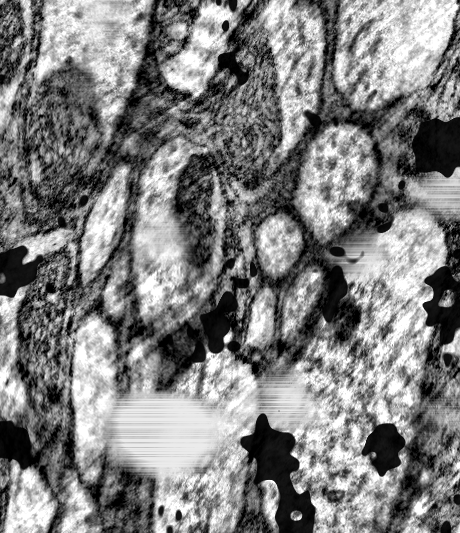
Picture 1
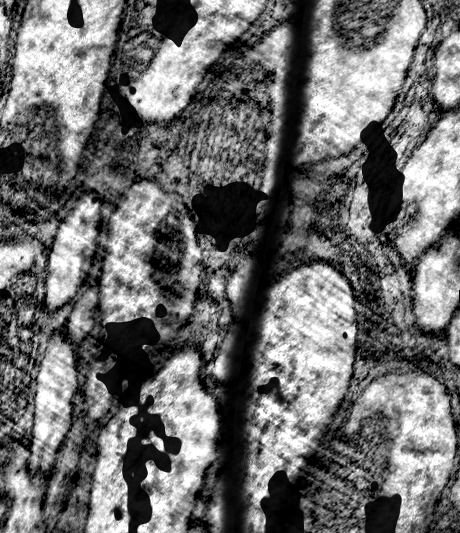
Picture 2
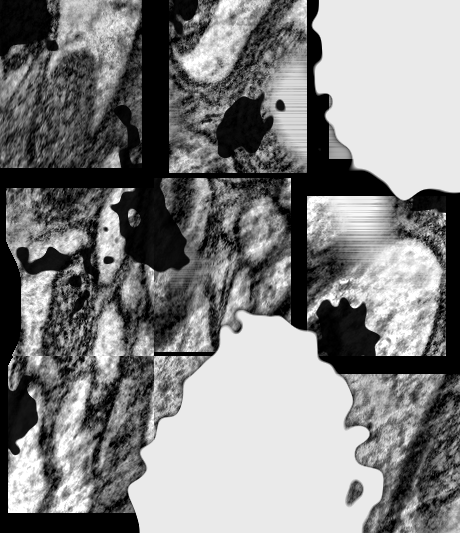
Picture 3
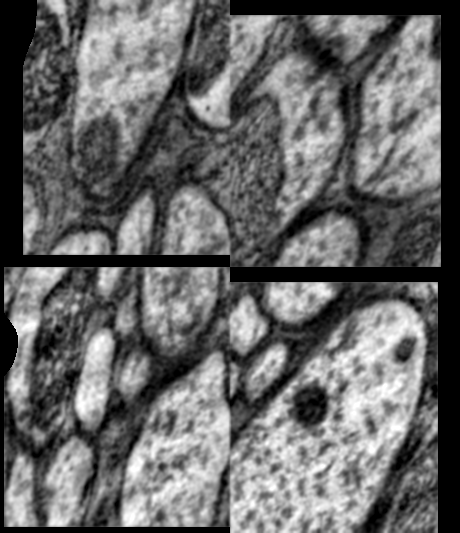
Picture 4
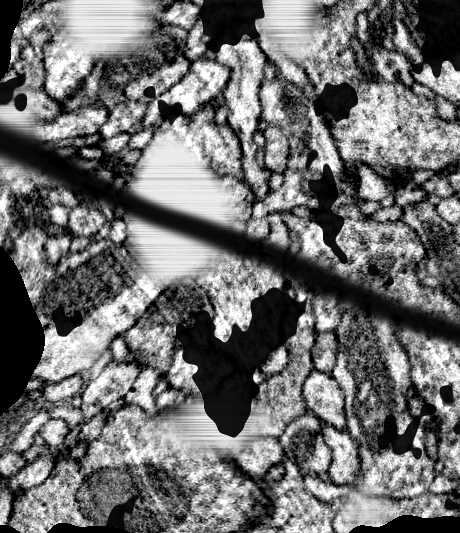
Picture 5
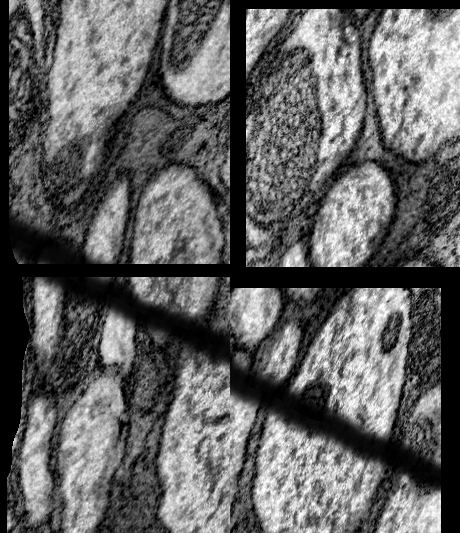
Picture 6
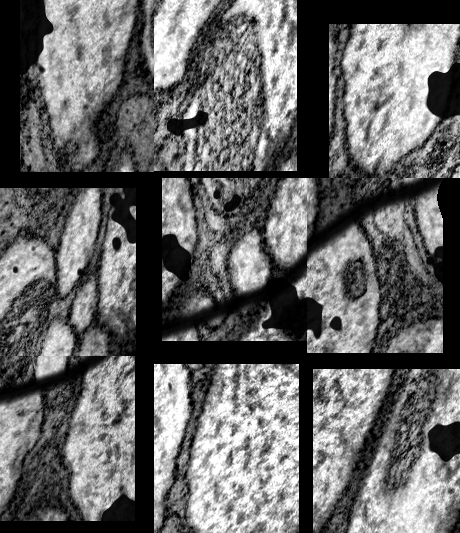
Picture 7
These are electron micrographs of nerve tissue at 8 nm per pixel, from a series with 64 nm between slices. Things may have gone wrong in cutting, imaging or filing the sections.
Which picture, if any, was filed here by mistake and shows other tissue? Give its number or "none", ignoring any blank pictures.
5

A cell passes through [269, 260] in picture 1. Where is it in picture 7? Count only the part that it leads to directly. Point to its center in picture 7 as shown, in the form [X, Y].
[249, 268]

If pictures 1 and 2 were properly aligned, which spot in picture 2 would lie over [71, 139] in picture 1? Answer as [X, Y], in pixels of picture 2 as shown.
[39, 165]

